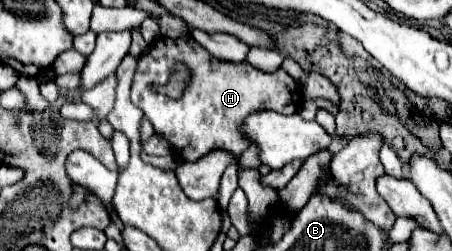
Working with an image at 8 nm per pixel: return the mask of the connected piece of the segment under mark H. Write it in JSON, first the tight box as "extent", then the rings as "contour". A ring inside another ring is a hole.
{"extent":[132,35,300,161],"contour":[[[182,35],[178,39],[156,39],[154,45],[138,59],[132,81],[132,103],[144,111],[154,131],[168,139],[178,157],[184,161],[196,161],[212,149],[226,149],[234,155],[242,155],[250,147],[250,139],[242,133],[242,125],[248,115],[258,111],[294,115],[300,101],[300,87],[284,69],[264,73],[250,63],[224,63],[212,57],[196,39],[192,39],[192,35]],[[178,63],[190,71],[190,79],[182,95],[174,99],[170,95],[152,93],[148,85],[166,85]]]}

